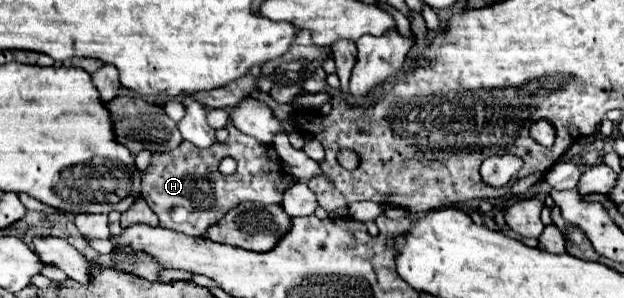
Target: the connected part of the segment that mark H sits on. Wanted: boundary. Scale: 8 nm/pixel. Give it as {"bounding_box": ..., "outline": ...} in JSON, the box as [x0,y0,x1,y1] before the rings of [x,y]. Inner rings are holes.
{"bounding_box":[141,134,283,238],"outline":[[[237,134],[223,144],[217,142],[211,148],[197,148],[195,144],[183,142],[175,150],[153,154],[149,168],[141,174],[141,196],[159,216],[163,228],[203,238],[211,226],[241,202],[279,204],[283,194],[275,186],[283,174],[283,162],[275,148],[243,134]],[[225,156],[231,156],[237,162],[237,170],[231,176],[219,172],[219,162]]]}

